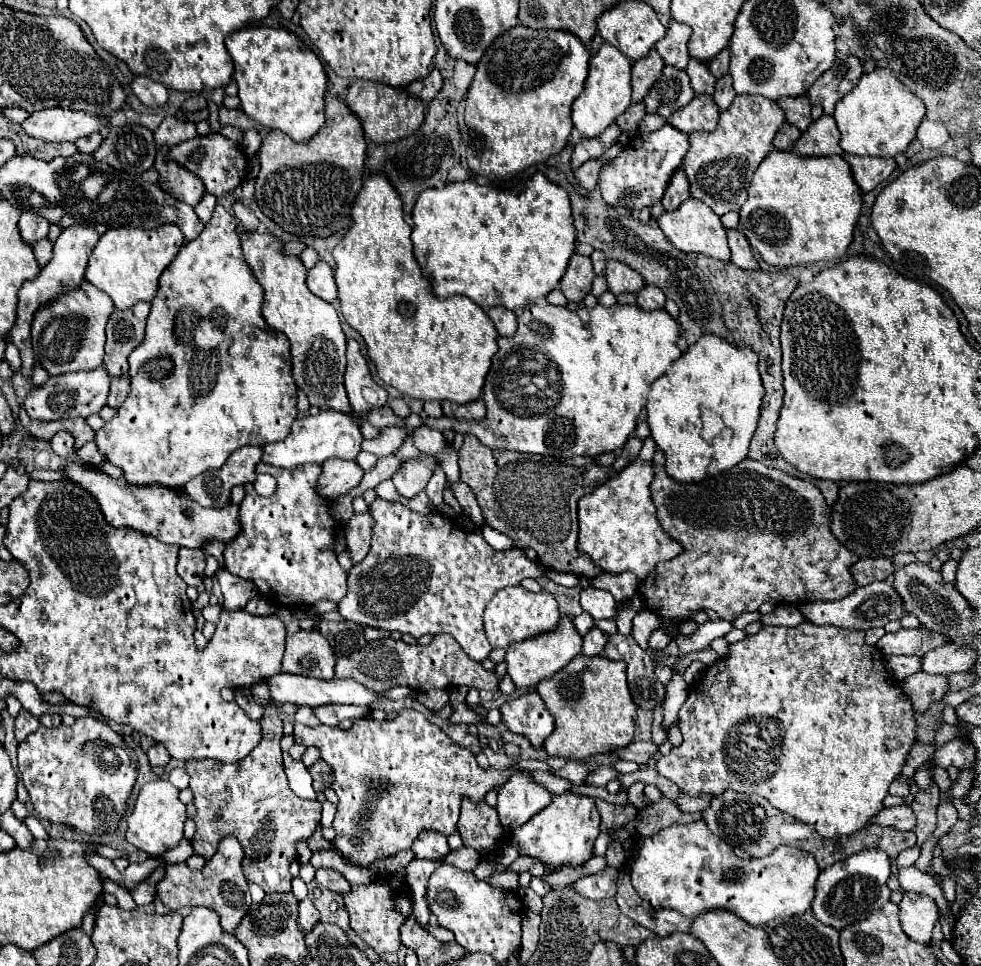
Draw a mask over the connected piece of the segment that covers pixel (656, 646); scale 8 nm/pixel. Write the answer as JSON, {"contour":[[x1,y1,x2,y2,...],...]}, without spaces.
{"contour":[[661,629,653,631,653,635,649,637,649,649,653,649,655,653,663,653,667,645,669,645,669,637]]}

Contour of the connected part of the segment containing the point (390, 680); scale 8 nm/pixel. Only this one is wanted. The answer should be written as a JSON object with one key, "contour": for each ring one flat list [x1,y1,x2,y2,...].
{"contour":[[437,635,425,647,407,645,391,637,369,641,367,647,363,647,355,655,337,659,335,679,355,679,375,693,385,693,387,689,393,689,397,685,407,685,415,691,449,689,461,685,495,691,499,685,499,677,495,675,495,671,487,671,479,661,469,659,469,655,459,647,459,643,451,635]]}

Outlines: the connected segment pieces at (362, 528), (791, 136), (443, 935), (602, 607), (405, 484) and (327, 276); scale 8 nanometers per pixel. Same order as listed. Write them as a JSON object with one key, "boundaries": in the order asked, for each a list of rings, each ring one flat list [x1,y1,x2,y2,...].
{"boundaries":[[[353,515,351,521,345,525,345,535,347,535,347,551,351,557,351,563,357,565,365,559,371,547,371,525,373,519,371,515]],[[785,123,785,125,777,131,777,135,775,135,775,139,773,139,773,147,779,149,779,151,791,151,791,149,793,149,793,143,795,143,799,137,801,137,799,129,795,129,793,125]],[[429,924,422,925,421,926,433,937,435,937,437,940,441,941,442,943,449,943,453,940,455,940,454,934,448,930,445,927,437,926,432,927]],[[593,587,581,591,581,607,593,619,617,619,619,615,619,601,615,601,609,591]],[[423,455,421,459,405,461,403,467,393,475,397,493,403,495,405,499,415,497,419,491,423,491,427,487,433,469,435,469,435,461,427,455]],[[317,261,317,265,307,271,307,287,317,297,329,303,337,301,337,285,333,279,333,269,325,261]]]}

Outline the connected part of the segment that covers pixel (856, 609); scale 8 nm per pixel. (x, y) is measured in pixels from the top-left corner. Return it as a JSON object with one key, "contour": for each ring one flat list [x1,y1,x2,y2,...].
{"contour":[[875,581,865,587,857,587,851,595,847,595,839,601,805,603,805,605,801,605,801,615,813,625,833,625,833,627,843,627,843,629,867,631,871,627,885,627,893,619,901,619,901,615,905,615,905,609,903,609,901,597,889,583]]}

